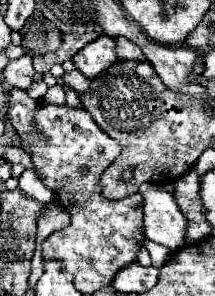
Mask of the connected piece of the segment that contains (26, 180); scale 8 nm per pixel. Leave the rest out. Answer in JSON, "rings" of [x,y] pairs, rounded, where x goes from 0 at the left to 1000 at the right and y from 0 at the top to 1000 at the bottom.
{"rings":[[[116,574],[116,581],[98,588],[98,601],[88,601],[88,635],[98,635],[126,662],[144,662],[144,669],[200,682],[200,689],[247,689],[247,682],[265,682],[265,662],[237,655],[237,642],[228,642],[228,635],[181,608],[181,595],[172,595],[163,581],[144,581],[144,574]]]}

